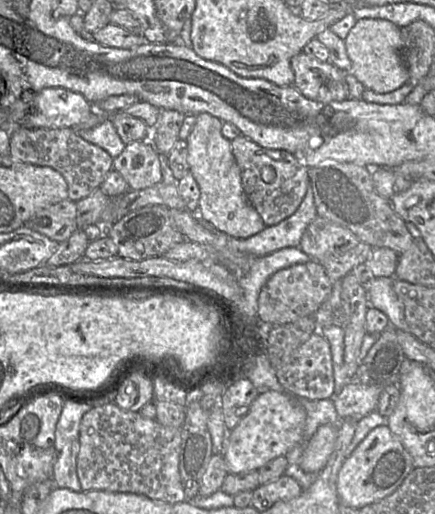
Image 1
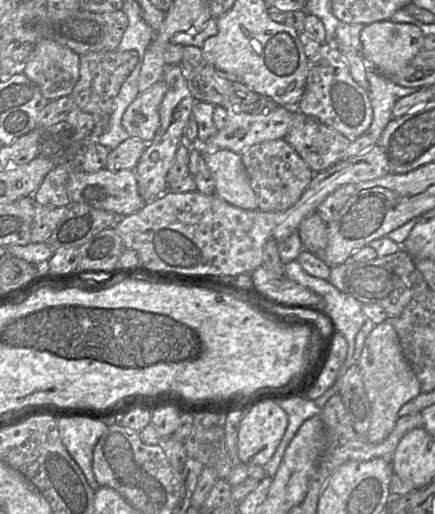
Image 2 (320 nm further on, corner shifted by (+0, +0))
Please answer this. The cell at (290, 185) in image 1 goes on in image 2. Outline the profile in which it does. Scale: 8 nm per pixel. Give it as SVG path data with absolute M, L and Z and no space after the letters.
M285 139L255 144L242 152L241 157L256 195L258 209L264 212L290 208L300 199L315 174Z

